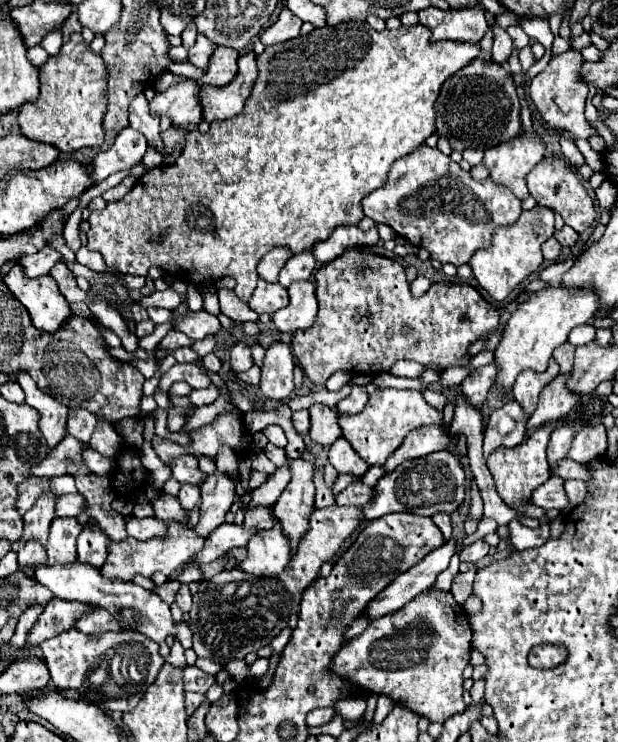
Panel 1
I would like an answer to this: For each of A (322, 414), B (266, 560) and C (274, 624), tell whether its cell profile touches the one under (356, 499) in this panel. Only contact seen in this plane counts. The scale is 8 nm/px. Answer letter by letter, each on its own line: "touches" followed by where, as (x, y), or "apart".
A: apart
B: apart
C: touches (348, 505)

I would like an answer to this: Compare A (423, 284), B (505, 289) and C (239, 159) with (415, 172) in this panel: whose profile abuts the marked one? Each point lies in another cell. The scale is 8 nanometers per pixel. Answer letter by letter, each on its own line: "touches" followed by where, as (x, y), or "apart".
A: apart
B: touches (492, 235)
C: touches (387, 178)

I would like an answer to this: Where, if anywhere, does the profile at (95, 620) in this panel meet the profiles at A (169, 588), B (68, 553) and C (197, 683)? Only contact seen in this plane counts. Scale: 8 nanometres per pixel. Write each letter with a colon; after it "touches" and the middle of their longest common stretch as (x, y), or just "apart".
A: apart
B: apart
C: apart

